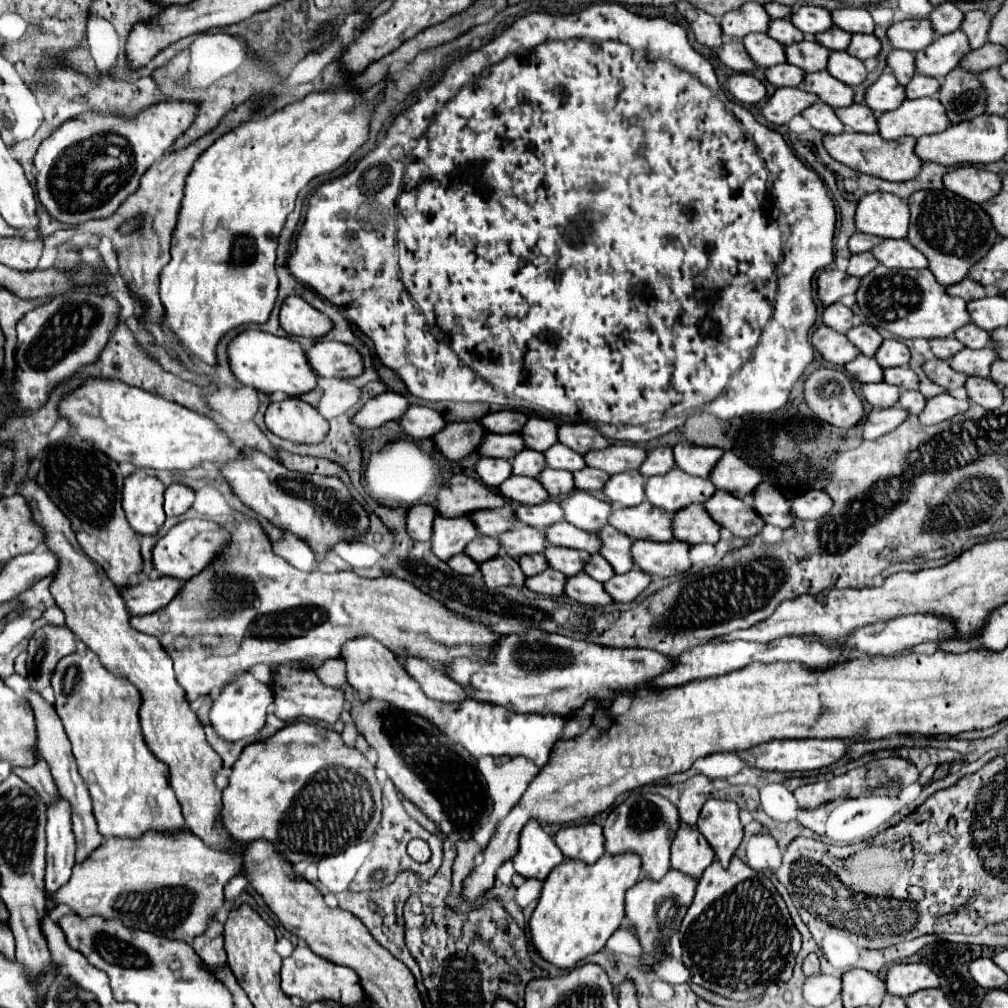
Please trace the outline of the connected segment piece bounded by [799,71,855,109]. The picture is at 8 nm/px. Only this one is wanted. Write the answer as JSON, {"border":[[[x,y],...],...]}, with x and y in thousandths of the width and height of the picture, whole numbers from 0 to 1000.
{"border":[[[820,70],[801,72],[793,86],[813,94],[814,100],[818,100],[820,104],[824,104],[828,108],[842,106],[846,102],[846,96],[848,96],[848,92],[846,92],[846,88],[842,84],[836,84],[834,80],[824,76]]]}

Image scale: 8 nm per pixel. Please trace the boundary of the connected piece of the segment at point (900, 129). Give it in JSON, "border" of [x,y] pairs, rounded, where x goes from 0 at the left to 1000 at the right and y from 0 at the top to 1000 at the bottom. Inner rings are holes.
{"border":[[[928,96],[900,98],[888,110],[880,110],[872,114],[872,134],[876,138],[892,138],[898,134],[916,136],[924,132],[934,132],[932,126],[941,126],[939,110],[936,102]],[[930,128],[930,130],[924,130]]]}

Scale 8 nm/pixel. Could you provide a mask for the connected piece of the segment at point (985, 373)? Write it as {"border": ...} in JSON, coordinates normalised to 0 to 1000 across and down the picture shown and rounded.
{"border":[[[985,344],[977,346],[953,346],[945,356],[943,364],[959,370],[959,372],[969,372],[969,374],[981,374],[983,370],[983,360],[989,356],[989,350]]]}

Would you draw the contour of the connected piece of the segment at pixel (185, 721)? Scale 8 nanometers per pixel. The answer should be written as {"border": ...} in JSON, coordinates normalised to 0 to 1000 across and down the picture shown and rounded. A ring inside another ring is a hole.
{"border":[[[25,477],[19,489],[29,497],[33,505],[33,515],[47,529],[47,543],[59,553],[59,566],[51,578],[51,588],[55,598],[64,608],[66,622],[100,654],[102,662],[118,672],[126,674],[140,688],[140,723],[150,747],[168,759],[168,779],[172,781],[176,795],[180,799],[184,820],[201,832],[203,838],[215,842],[229,842],[229,832],[217,818],[219,805],[219,785],[225,781],[225,771],[221,769],[219,751],[211,745],[203,733],[203,725],[195,709],[189,705],[184,686],[174,676],[170,652],[150,630],[136,626],[128,618],[128,608],[122,592],[118,590],[114,578],[104,570],[96,557],[90,557],[86,549],[78,543],[68,515],[53,501],[53,497],[39,485],[35,477]]]}

